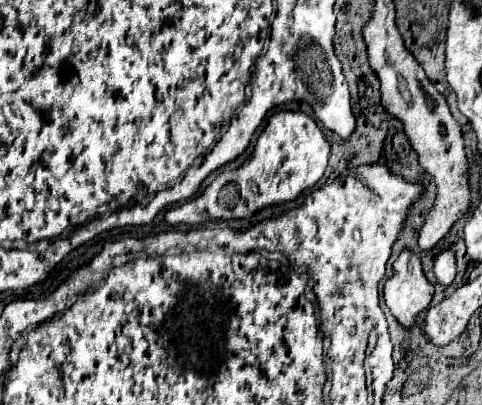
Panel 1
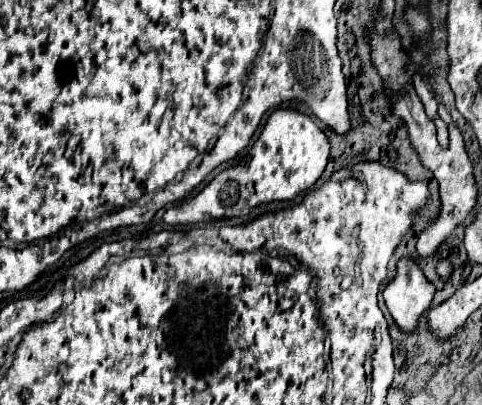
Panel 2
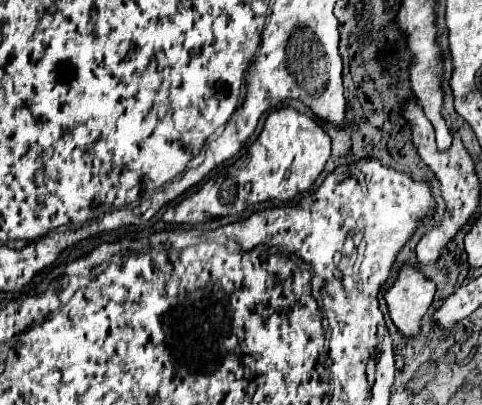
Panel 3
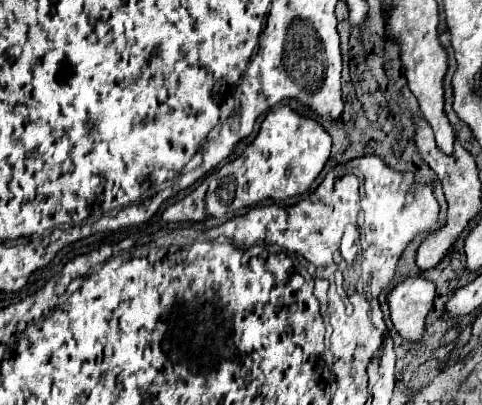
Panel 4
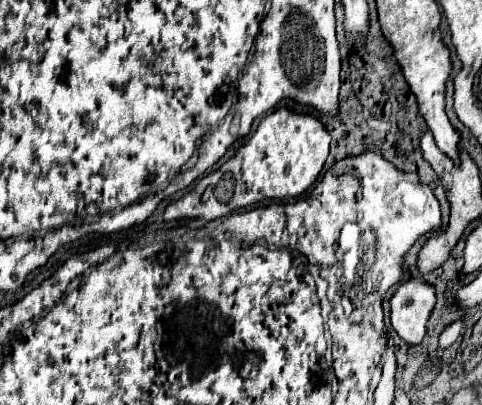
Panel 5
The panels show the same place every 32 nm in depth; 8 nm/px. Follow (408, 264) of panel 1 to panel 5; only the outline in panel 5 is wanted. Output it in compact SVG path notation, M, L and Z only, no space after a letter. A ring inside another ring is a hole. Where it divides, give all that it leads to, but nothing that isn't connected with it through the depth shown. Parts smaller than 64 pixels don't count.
M410 278L400 284L390 298L390 320L398 336L408 344L420 344L434 304L434 286L422 278Z

